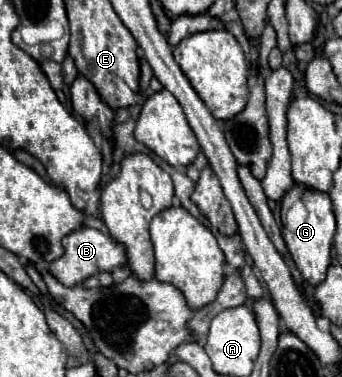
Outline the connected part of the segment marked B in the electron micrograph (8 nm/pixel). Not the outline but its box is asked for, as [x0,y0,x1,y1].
[50,226,126,286]

